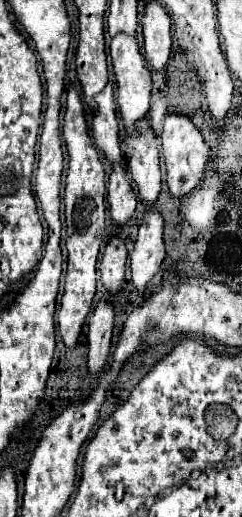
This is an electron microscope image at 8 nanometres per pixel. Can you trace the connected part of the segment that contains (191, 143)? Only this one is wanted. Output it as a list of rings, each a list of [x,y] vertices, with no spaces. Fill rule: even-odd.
[[[168,115],[162,129],[162,151],[164,151],[164,165],[166,165],[166,183],[172,193],[172,197],[184,197],[188,195],[200,181],[204,179],[206,163],[208,163],[208,147],[204,145],[204,139],[196,125],[184,117],[184,115]]]

